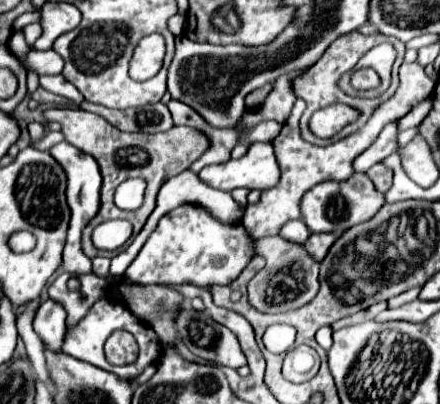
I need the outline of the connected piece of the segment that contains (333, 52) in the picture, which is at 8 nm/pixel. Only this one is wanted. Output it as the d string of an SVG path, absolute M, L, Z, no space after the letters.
M353 32L353 34L345 34L345 36L341 36L341 38L337 38L327 50L325 50L325 56L317 62L317 66L313 66L311 68L311 72L305 72L305 74L301 74L301 76L297 76L295 78L295 82L293 82L293 90L295 90L295 96L297 98L303 98L305 102L307 102L307 109L302 115L300 119L300 129L301 134L304 140L312 143L321 145L322 142L320 139L315 137L308 128L308 121L311 117L312 113L315 110L321 110L321 108L325 108L325 106L329 106L329 104L335 104L335 102L345 102L345 104L349 104L349 106L353 106L355 110L359 110L359 118L353 122L353 124L349 124L349 126L345 126L343 128L343 132L339 134L339 136L335 136L335 138L343 138L343 136L347 136L347 134L351 134L351 132L356 132L361 129L361 126L369 120L371 115L373 114L373 110L379 106L379 102L385 102L387 98L391 98L393 96L393 92L397 90L399 86L399 68L403 64L404 54L406 51L406 46L401 42L401 40L397 40L397 38L387 38L387 42L391 42L393 46L395 46L395 50L398 54L397 62L395 62L395 66L393 66L392 76L391 76L391 86L381 94L381 96L377 96L377 98L371 98L371 100L363 100L363 98L353 98L353 96L347 96L341 88L339 88L339 78L345 74L345 72L349 72L349 70L353 70L353 66L359 62L359 58L365 54L365 52L369 52L375 44L379 44L381 40L385 40L385 38L377 38L377 36L365 36L365 34L359 34L359 32Z

